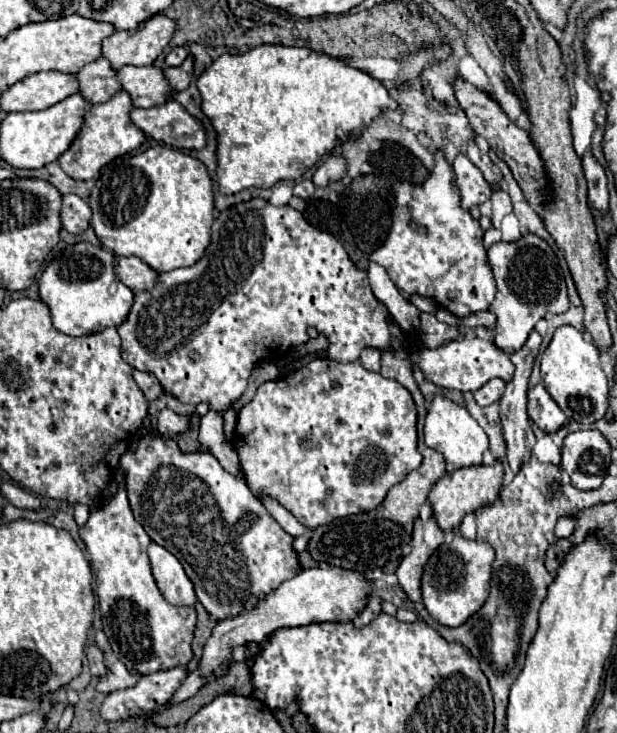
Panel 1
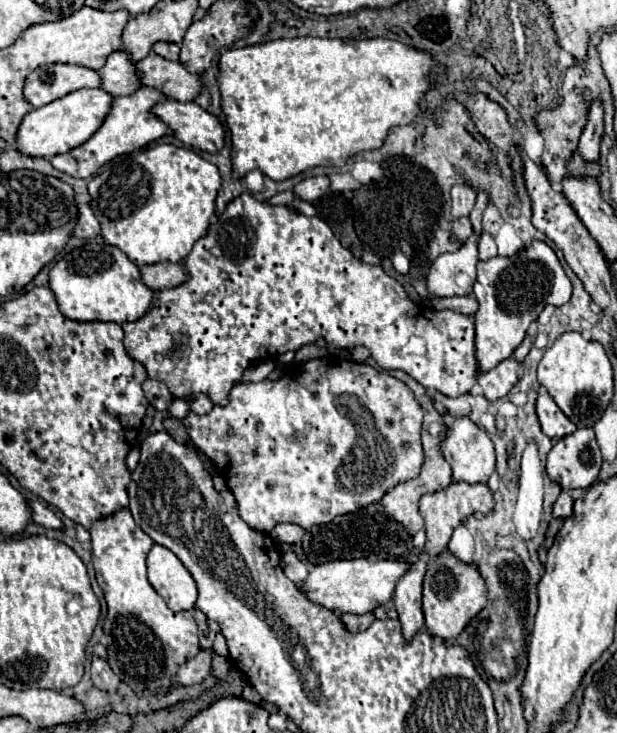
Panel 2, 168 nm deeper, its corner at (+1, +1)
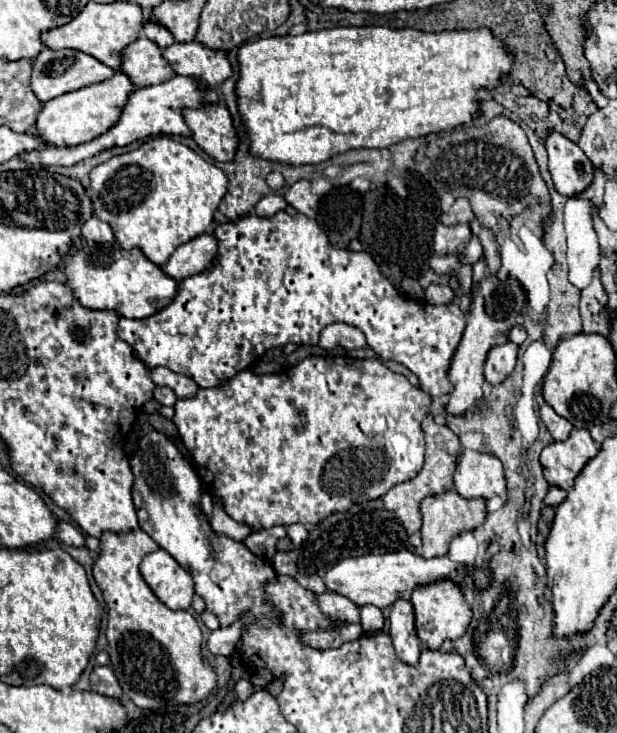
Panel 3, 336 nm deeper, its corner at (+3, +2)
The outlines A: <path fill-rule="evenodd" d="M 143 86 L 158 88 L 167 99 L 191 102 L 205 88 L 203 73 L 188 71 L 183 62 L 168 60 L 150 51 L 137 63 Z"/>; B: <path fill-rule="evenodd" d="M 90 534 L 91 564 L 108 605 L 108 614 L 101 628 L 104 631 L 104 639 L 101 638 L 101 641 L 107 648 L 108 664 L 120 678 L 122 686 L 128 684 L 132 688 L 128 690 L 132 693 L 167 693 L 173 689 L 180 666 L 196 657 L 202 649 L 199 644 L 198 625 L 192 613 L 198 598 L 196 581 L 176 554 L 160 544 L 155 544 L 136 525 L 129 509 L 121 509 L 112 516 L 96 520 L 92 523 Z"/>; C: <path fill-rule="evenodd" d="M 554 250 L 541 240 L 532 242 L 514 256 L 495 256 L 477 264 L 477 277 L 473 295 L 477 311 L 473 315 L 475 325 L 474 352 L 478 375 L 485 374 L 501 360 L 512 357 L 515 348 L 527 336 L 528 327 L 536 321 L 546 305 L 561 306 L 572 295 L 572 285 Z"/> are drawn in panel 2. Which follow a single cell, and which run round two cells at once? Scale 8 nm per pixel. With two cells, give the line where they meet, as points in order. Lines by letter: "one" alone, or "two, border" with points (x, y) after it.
A: one
B: two, border (154, 542), (145, 561), (149, 583), (172, 610), (191, 612)
C: one

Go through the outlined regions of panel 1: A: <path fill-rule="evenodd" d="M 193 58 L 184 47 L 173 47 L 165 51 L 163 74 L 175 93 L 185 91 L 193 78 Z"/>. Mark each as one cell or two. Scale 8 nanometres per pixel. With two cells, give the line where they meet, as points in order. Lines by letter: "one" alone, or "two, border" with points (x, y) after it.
A: two, border (188, 54), (178, 66), (163, 65)

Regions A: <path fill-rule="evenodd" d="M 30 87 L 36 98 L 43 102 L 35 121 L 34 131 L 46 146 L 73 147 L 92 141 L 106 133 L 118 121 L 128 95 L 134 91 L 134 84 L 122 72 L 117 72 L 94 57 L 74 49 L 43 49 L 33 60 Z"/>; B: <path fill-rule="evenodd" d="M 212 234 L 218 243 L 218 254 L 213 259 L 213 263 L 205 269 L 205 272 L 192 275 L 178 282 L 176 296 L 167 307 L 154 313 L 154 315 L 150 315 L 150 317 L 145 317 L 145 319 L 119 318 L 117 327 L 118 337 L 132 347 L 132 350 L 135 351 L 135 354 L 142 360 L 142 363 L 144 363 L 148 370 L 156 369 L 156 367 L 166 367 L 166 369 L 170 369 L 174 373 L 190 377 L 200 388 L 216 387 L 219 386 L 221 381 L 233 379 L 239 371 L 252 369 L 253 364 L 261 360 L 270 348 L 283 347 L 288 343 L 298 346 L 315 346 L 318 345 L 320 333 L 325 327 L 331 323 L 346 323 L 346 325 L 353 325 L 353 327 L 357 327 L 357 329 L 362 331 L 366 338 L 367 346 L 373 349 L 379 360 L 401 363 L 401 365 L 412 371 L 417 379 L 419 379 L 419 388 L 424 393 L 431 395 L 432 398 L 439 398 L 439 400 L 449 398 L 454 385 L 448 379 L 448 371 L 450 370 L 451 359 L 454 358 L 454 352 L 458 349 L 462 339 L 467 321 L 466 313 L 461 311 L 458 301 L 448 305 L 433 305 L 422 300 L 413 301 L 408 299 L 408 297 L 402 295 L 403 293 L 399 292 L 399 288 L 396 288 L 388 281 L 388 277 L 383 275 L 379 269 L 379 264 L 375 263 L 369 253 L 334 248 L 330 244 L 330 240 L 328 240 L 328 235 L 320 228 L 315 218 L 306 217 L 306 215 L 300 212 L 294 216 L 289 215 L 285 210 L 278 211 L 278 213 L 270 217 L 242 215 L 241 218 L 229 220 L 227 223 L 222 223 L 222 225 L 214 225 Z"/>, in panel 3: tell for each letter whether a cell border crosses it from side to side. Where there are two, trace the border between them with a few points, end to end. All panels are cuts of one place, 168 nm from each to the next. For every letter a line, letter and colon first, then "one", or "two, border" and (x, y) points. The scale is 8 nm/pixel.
A: two, border (117, 72), (105, 80), (93, 82), (75, 90), (69, 90), (43, 103)
B: one

